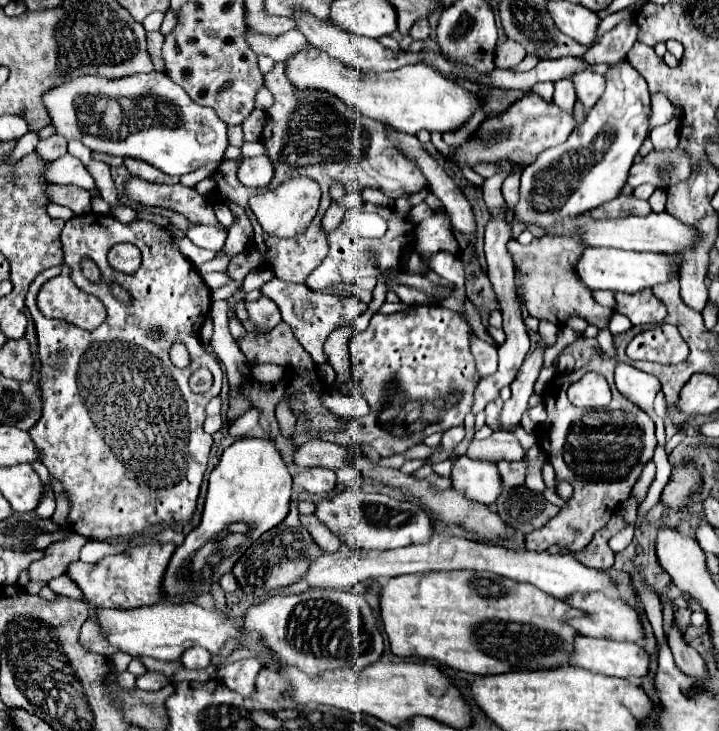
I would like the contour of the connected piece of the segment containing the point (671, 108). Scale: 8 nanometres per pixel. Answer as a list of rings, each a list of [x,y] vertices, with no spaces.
[[[653,94],[651,96],[651,108],[653,108],[653,118],[651,118],[651,128],[659,124],[667,124],[677,118],[675,114],[675,104],[667,98],[667,94]]]

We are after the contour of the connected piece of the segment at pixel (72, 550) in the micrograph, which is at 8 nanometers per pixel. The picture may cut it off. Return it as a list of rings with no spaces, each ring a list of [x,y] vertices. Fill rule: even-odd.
[[[75,532],[69,534],[63,542],[53,542],[45,548],[45,556],[31,562],[29,566],[29,580],[31,582],[47,582],[51,578],[57,578],[65,572],[67,564],[73,560],[79,560],[79,550],[87,542],[85,536],[79,536]]]

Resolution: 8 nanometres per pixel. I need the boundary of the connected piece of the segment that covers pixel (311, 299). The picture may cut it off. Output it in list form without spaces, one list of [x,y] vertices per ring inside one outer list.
[[[273,278],[267,284],[263,284],[261,294],[277,304],[277,308],[281,310],[283,322],[287,322],[291,326],[297,342],[311,354],[311,358],[317,366],[327,362],[327,354],[325,354],[323,346],[325,346],[325,340],[329,338],[329,334],[367,310],[367,304],[361,302],[357,296],[313,292],[305,284],[293,284],[293,282],[285,282],[279,278]]]

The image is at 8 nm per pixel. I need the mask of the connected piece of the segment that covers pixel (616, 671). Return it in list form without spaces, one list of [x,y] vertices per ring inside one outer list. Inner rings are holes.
[[[577,634],[569,664],[605,676],[643,678],[649,668],[649,654],[635,642],[599,640]]]

